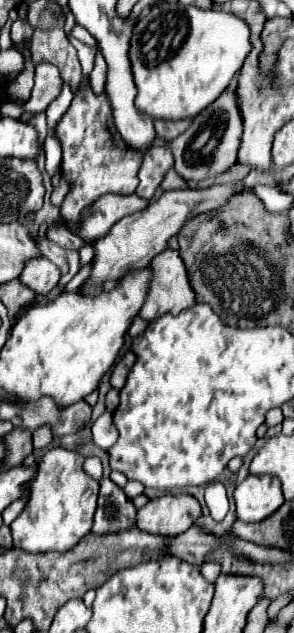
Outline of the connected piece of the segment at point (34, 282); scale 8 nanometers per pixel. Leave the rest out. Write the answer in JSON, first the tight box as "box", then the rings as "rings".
{"box":[19,258,61,296],"rings":[[[33,258],[31,262],[27,262],[19,280],[25,286],[29,286],[35,294],[45,296],[57,286],[59,278],[61,278],[61,272],[53,262],[49,262],[47,258]]]}

